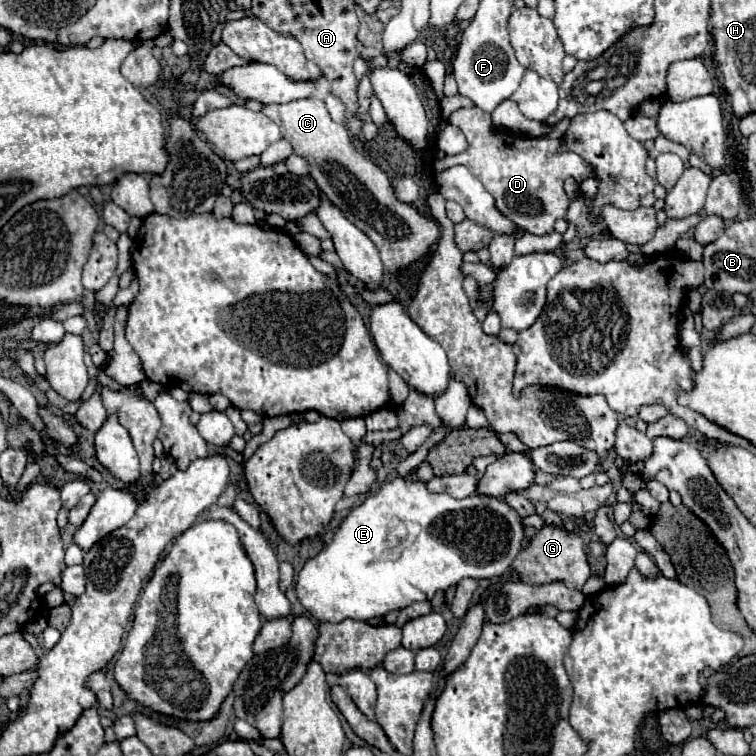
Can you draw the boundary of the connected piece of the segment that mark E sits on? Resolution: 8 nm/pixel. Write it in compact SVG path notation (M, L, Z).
M394 477L392 481L388 481L386 485L382 485L376 493L368 495L362 505L354 507L350 511L350 515L346 517L346 521L342 521L340 529L334 533L334 539L330 545L326 545L314 559L308 559L306 565L300 571L298 577L298 599L304 605L304 609L316 617L318 621L330 621L330 623L342 623L346 619L354 619L354 621L366 621L372 617L382 617L390 611L400 611L412 603L418 601L430 601L436 591L446 591L450 587L454 587L458 581L472 577L472 579L490 579L490 577L498 577L502 575L510 563L514 561L514 557L518 555L518 551L522 549L522 539L524 539L524 527L520 521L520 515L510 509L502 499L496 497L488 497L488 495L470 495L466 499L454 499L448 493L430 493L426 489L426 483L422 481L412 481L412 479L404 479L404 477Z

